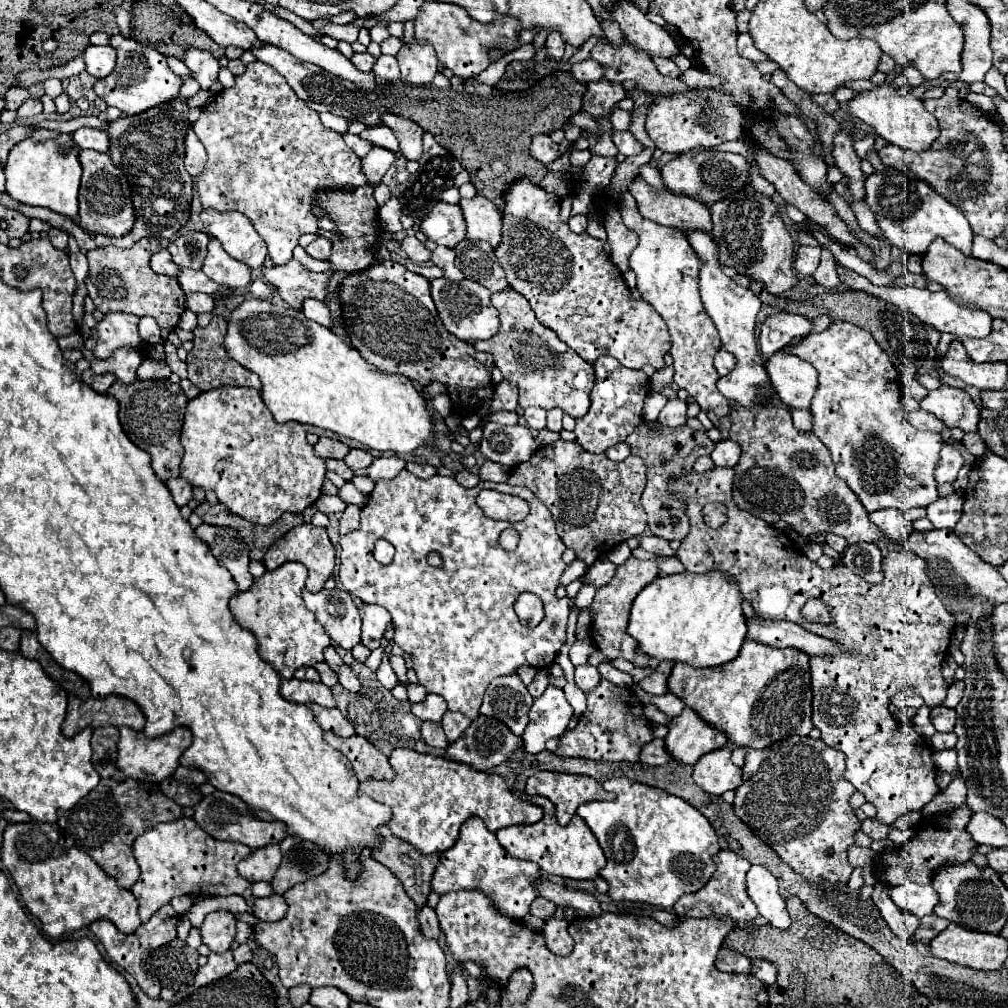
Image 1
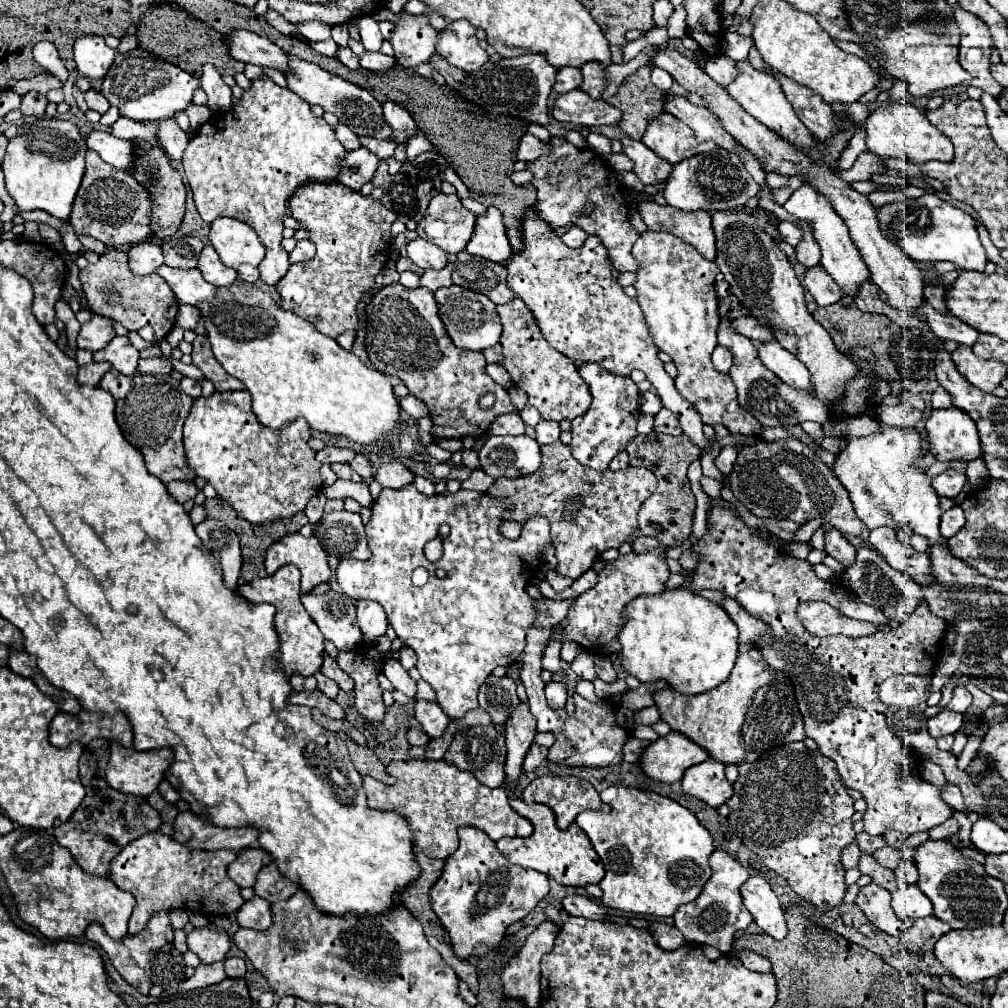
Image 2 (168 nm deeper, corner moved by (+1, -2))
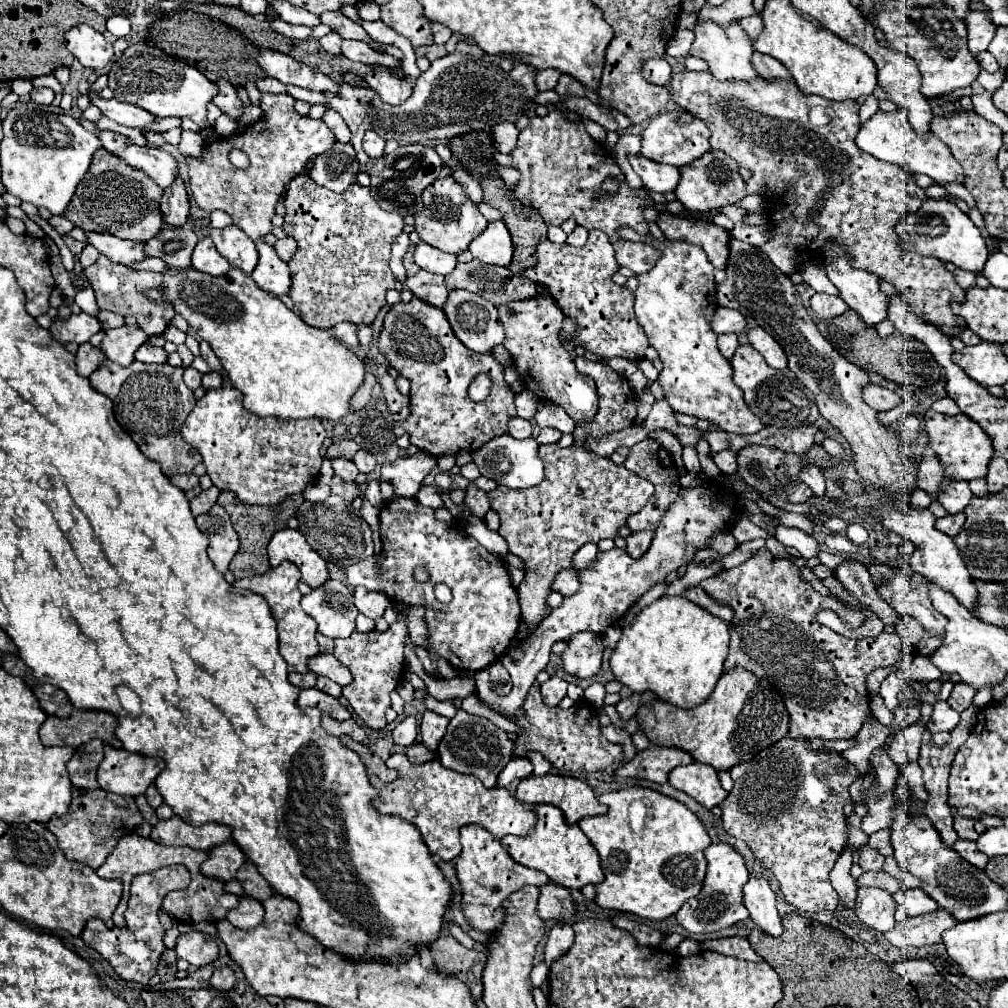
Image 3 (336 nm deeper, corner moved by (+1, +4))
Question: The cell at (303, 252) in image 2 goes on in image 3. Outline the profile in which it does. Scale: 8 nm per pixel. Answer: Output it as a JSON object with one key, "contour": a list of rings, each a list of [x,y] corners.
{"contour":[[[284,237],[284,239],[278,239],[278,241],[274,243],[274,249],[276,249],[276,253],[278,253],[278,257],[280,257],[282,261],[290,261],[290,257],[294,255],[296,245],[294,245],[294,239],[292,239],[292,237]]]}

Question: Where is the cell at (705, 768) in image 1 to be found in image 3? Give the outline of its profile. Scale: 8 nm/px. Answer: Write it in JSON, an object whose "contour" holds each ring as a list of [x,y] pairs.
{"contour":[[[690,763],[682,765],[670,771],[668,783],[674,789],[684,791],[692,799],[696,799],[700,805],[712,809],[720,805],[722,799],[726,799],[726,791],[722,789],[718,781],[718,773],[710,769],[710,765],[700,765],[700,763]]]}

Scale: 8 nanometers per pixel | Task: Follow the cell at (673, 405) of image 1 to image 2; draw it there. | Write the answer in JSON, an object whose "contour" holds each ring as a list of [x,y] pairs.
{"contour":[[[666,407],[658,411],[656,421],[654,421],[654,429],[658,433],[666,433],[666,435],[682,435],[682,429],[680,429],[680,423],[678,423],[676,415]]]}

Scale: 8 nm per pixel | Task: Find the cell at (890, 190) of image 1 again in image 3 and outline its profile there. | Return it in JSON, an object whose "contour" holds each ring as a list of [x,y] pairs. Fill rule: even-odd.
{"contour":[[[928,199],[922,205],[922,211],[908,213],[898,225],[896,233],[902,237],[902,247],[910,247],[922,255],[932,255],[944,263],[954,263],[958,269],[964,271],[982,271],[984,263],[988,259],[988,247],[984,237],[980,235],[978,227],[968,219],[966,213],[962,213],[954,203],[950,201],[934,201]],[[910,237],[914,245],[906,245],[904,239]]]}

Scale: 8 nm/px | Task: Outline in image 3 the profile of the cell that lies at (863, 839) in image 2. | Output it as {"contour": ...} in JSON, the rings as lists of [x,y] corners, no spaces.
{"contour":[[[864,845],[864,849],[860,851],[860,861],[858,861],[862,871],[878,871],[878,869],[882,869],[882,863],[884,863],[884,855],[880,855],[872,847]]]}

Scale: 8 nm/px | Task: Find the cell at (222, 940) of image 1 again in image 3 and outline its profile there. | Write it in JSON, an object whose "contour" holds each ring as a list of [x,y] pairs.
{"contour":[[[190,931],[186,935],[180,935],[176,939],[174,951],[176,951],[178,959],[184,959],[194,967],[204,967],[218,957],[216,941],[198,933],[198,931]]]}

